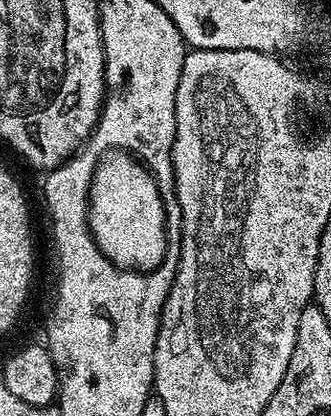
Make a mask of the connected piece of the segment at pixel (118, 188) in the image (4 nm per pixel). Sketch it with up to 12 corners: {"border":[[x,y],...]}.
{"border":[[101,157],[88,228],[132,271],[167,259],[156,180],[136,157]]}

